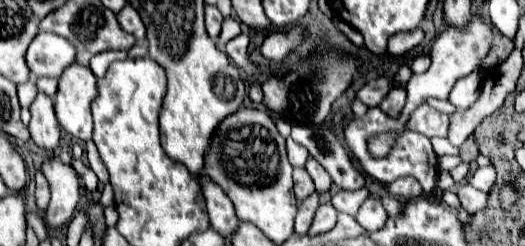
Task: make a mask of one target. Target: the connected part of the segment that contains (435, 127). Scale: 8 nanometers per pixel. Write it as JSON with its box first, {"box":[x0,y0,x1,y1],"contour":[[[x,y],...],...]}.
{"box":[408,105,450,139],"contour":[[[420,105],[408,121],[408,127],[412,127],[414,131],[418,131],[430,139],[448,137],[448,125],[450,125],[450,117],[432,109],[430,105]]]}

